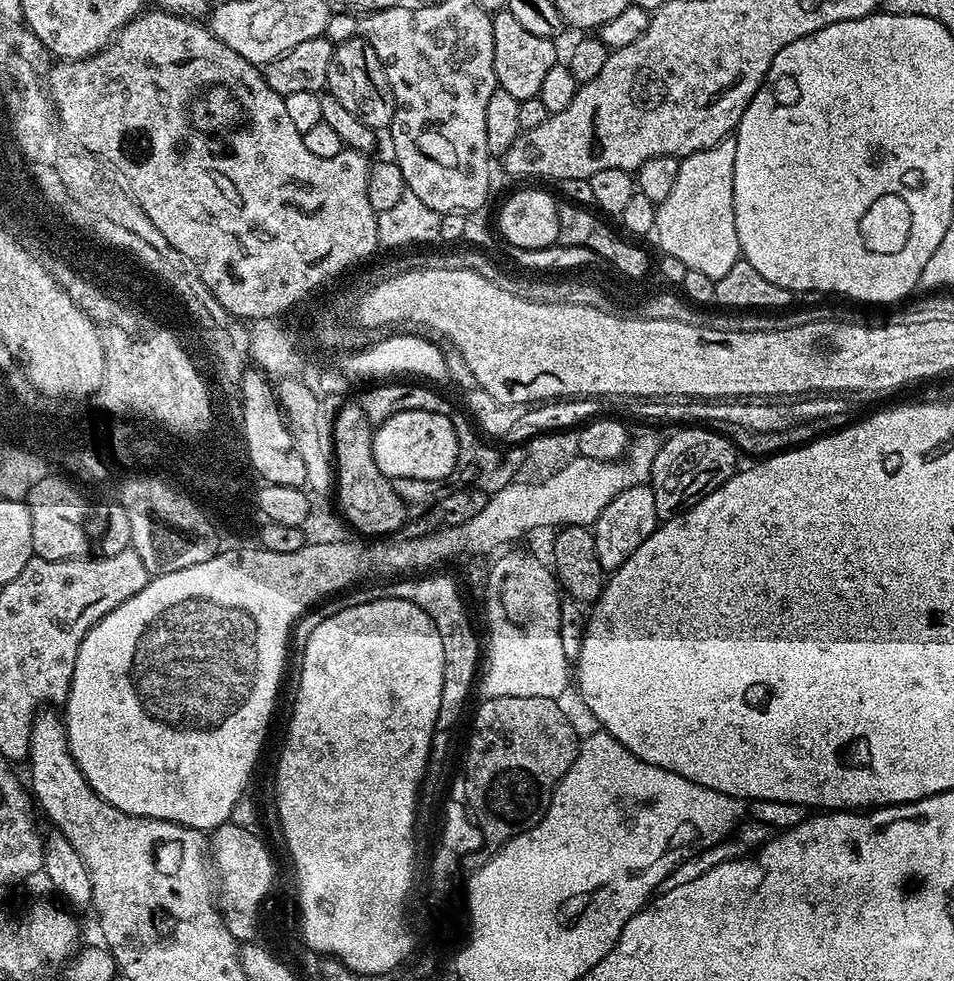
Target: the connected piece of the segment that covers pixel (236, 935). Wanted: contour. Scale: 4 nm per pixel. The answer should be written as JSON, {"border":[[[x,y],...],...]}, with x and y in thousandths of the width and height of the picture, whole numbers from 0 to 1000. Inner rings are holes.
{"border":[[[245,839],[232,840],[220,852],[220,877],[224,882],[224,893],[229,898],[229,925],[235,934],[241,952],[249,960],[267,959],[268,937],[273,925],[285,905],[289,885],[285,882],[282,861],[267,852],[263,844]]]}

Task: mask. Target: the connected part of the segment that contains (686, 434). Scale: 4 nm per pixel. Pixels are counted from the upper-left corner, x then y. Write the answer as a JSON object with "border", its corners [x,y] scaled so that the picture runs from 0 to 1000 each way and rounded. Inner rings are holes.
{"border":[[[717,434],[693,452],[686,467],[681,496],[686,499],[686,516],[690,516],[693,531],[725,518],[740,504],[753,499],[774,479],[774,458],[762,444],[742,434]]]}

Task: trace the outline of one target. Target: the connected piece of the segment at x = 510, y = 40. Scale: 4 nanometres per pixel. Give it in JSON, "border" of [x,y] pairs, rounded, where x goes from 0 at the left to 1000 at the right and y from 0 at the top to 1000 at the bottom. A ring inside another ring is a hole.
{"border":[[[525,10],[516,16],[518,27],[518,75],[522,89],[530,92],[530,96],[536,96],[543,103],[561,102],[568,92],[568,83],[577,71],[585,63],[583,57],[582,40],[564,35],[556,35],[556,31],[550,31],[530,10]]]}

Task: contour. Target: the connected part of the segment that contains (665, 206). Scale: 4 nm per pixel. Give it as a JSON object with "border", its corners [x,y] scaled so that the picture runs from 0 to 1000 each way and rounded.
{"border":[[[764,141],[744,149],[740,153],[732,153],[727,157],[716,160],[711,169],[711,181],[702,194],[702,199],[688,210],[688,230],[686,242],[695,260],[706,260],[717,267],[720,275],[733,275],[740,283],[752,285],[762,279],[765,271],[777,264],[774,234],[769,230],[769,157],[771,144]]]}

